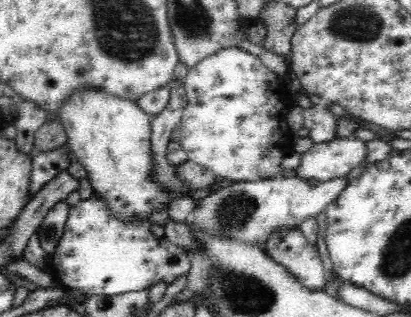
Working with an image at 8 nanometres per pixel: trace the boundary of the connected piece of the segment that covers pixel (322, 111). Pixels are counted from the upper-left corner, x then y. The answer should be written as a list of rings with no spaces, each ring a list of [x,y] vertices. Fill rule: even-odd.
[[[319,102],[310,109],[305,110],[303,126],[310,130],[309,138],[312,139],[314,143],[329,142],[338,138],[337,118],[338,116],[332,113],[326,103]]]

